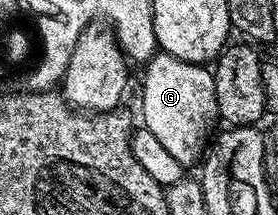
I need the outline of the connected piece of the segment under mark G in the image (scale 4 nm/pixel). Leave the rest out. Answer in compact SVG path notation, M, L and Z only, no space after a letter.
M164 51L154 54L144 66L142 80L142 122L162 143L162 148L180 166L190 168L199 163L204 152L204 138L219 121L215 73L201 63L178 60Z

